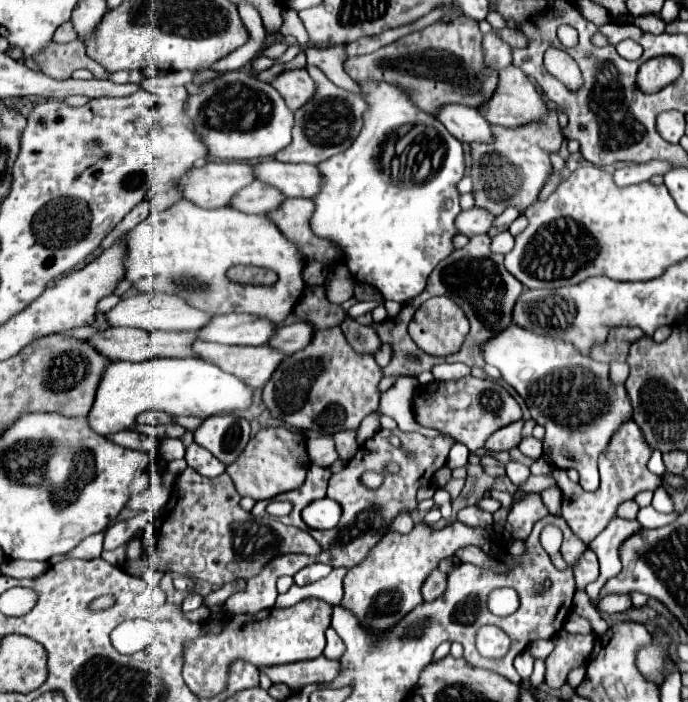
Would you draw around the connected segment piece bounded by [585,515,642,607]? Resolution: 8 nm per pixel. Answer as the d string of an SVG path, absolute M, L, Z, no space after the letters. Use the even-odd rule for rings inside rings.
M615 515L605 530L591 543L591 551L597 555L599 561L600 574L597 581L587 585L585 591L587 591L587 595L595 607L599 603L598 597L601 588L611 577L615 577L621 571L619 545L627 537L637 533L639 529L642 527L636 519L625 520Z

